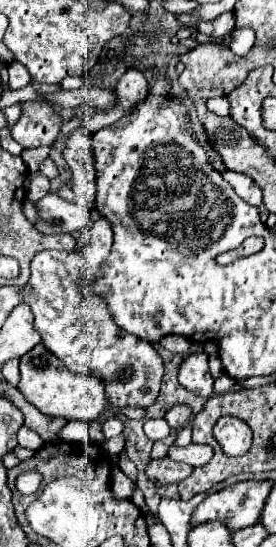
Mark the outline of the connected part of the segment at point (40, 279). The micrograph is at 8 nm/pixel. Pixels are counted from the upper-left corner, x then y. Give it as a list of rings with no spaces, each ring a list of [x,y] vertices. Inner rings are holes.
[[[105,218],[93,224],[90,235],[90,245],[83,254],[79,250],[71,254],[63,254],[59,250],[39,252],[31,262],[31,280],[23,288],[21,296],[35,314],[33,326],[41,336],[41,344],[55,354],[69,372],[99,376],[105,384],[107,400],[115,406],[147,408],[159,396],[163,360],[149,342],[133,334],[125,334],[125,330],[113,322],[103,300],[93,296],[83,300],[79,294],[79,278],[85,278],[85,274],[91,278],[113,244],[113,232]]]

